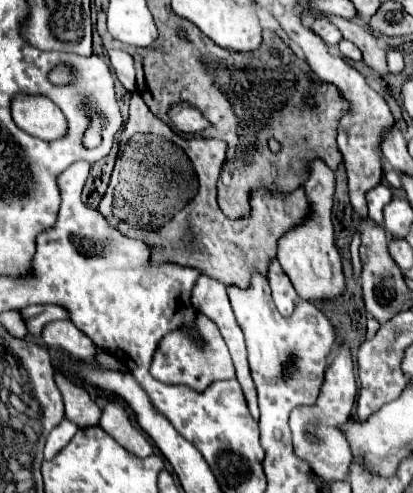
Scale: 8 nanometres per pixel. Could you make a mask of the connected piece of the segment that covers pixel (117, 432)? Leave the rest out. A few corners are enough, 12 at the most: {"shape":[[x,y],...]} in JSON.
{"shape":[[122,405],[104,407],[100,425],[130,453],[152,455],[152,445],[130,423]]}

